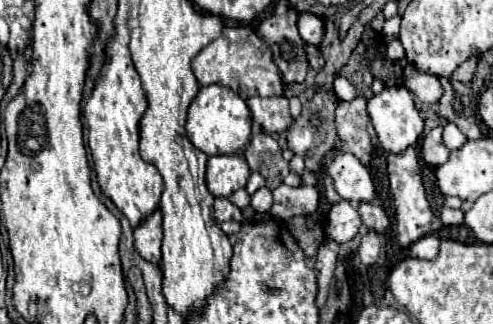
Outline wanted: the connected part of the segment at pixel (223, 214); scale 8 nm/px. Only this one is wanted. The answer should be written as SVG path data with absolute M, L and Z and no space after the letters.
M218 198L214 202L214 218L218 224L226 222L226 220L236 220L236 222L244 222L242 218L242 210L236 208L228 198Z

